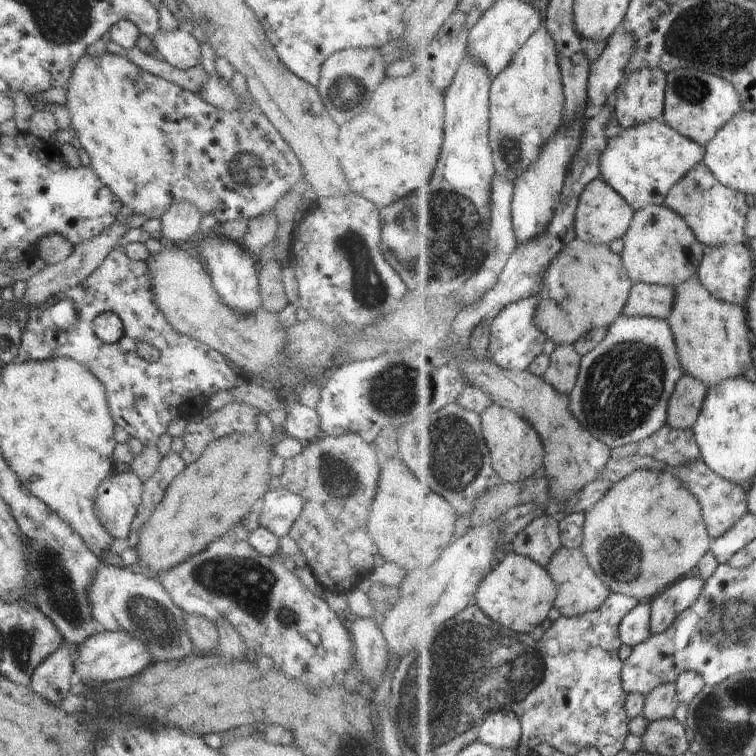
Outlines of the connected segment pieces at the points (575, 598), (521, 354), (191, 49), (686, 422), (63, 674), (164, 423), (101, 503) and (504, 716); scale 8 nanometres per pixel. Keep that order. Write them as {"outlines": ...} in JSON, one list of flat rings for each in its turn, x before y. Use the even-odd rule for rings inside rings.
{"outlines":[[[562,546,555,554,548,569,556,584,559,584,559,599,556,607,562,616,577,617,599,611,613,593,603,581,603,576,592,568,582,546,576,549]],[[539,296,519,300,509,304,492,322,490,337,490,354,488,358,502,368,511,371,527,371,540,353,544,352,549,336,539,327,536,315,539,311]],[[158,28,151,40,164,60,178,70,187,71,201,64,201,46,197,38,187,30,179,28,166,33]],[[686,372,671,398,669,423,674,428,694,429,707,402,709,389,708,383]],[[64,642,33,671,29,688,50,705,59,706,76,679,74,652]],[[118,244,108,256,79,285,50,295,46,300,28,309,28,321,21,332,18,356,14,363,31,360,46,360,52,357,68,357,83,364,104,385,107,405,115,426,120,426,138,438,143,447,156,447,158,439,166,434,168,424,174,418,198,418,203,415,207,400,218,390,234,388,244,382,239,373,224,355,213,348,178,332,160,312,152,290,151,274,146,261,130,259],[113,312,123,322,123,335,114,344,103,343,93,333,93,320,102,313],[140,341,156,347,161,354,158,362,149,363,138,356,136,343]],[[116,471,110,473,96,491,96,514,99,521,118,543,124,545,129,537,133,536,133,518,137,514,137,506,141,503,143,482,134,474,134,471]],[[497,710,484,721,477,740,496,748,518,748,523,739,523,721,515,710]]]}

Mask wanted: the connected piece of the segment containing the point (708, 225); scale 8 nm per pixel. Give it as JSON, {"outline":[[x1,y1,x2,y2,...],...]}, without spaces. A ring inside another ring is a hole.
{"outline":[[706,161,697,164,695,169,672,188,668,193,666,205,684,216,696,236,707,246,717,247,728,243,751,244,751,238,746,234,751,208,748,206,745,192,721,183]]}

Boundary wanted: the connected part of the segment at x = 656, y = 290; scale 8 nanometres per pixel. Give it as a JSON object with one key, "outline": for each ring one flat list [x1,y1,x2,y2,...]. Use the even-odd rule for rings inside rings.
{"outline":[[635,283,629,296,626,316,654,317,667,319,676,302,674,288,648,283]]}

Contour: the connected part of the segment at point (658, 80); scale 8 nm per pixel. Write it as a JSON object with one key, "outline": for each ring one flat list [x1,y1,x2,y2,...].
{"outline":[[658,67,635,70,617,90,615,114,623,128,664,120,668,75]]}

